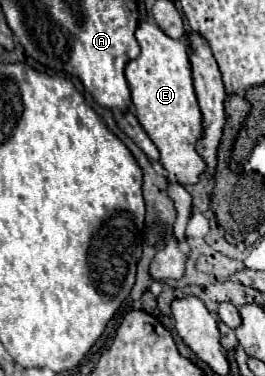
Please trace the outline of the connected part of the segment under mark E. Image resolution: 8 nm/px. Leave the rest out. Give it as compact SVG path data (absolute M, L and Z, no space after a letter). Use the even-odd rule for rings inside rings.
M141 22L135 38L141 46L141 54L125 66L125 76L131 88L137 120L157 146L161 164L169 172L169 182L183 186L197 184L199 176L205 172L205 160L197 152L197 142L203 136L203 114L193 92L187 46L183 40L169 38L151 22Z

